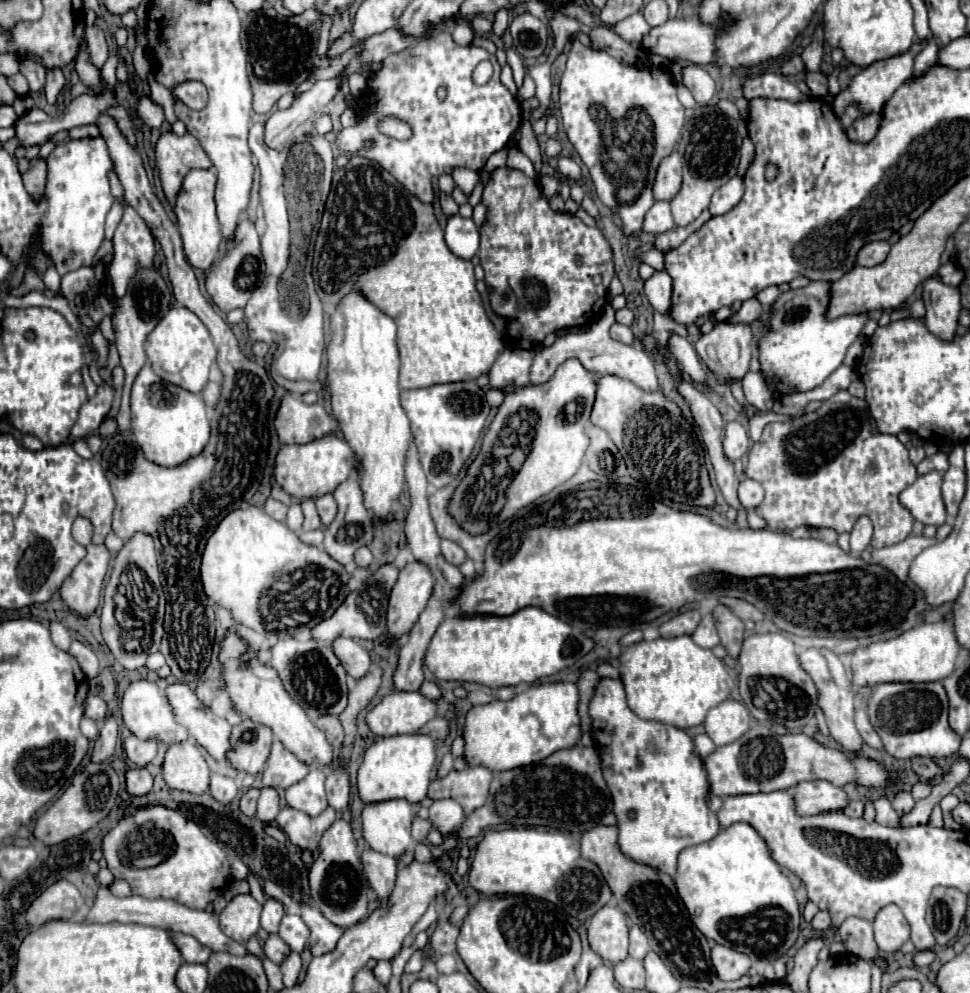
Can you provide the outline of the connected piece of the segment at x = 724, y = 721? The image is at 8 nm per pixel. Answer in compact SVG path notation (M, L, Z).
M728 698L724 700L724 704L718 704L708 712L704 728L716 746L726 746L748 732L750 712L742 702Z

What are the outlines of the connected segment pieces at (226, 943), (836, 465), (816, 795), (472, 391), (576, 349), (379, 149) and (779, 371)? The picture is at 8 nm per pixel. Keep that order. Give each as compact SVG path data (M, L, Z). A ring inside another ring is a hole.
M100 888L94 900L94 906L90 908L88 916L84 922L136 922L136 924L144 924L144 926L156 926L156 928L164 928L164 930L172 930L172 932L182 932L182 934L190 934L194 936L198 942L202 942L204 946L208 946L210 950L218 952L232 952L236 956L242 956L244 952L248 952L242 944L236 944L232 938L224 936L224 932L218 926L218 920L214 918L214 914L202 912L202 910L190 910L184 908L182 904L176 904L174 900L146 900L142 896L128 896L128 898L120 898L114 896L110 892L110 888Z
M840 390L824 400L816 412L792 418L790 422L772 422L764 428L760 442L750 450L746 478L758 480L766 490L766 498L756 508L756 514L762 516L770 528L790 532L798 526L810 526L832 528L842 534L850 532L860 516L868 516L874 524L872 548L884 548L908 538L914 518L900 506L898 494L918 478L918 472L908 460L906 446L896 436L882 434L874 428L874 420L866 414L866 408L864 398L854 398L846 390Z
M812 780L794 786L794 804L800 816L814 816L822 812L842 810L848 800L842 788L824 780Z
M474 380L464 384L436 384L402 390L400 402L412 422L412 434L420 448L420 462L428 482L436 488L446 488L470 458L490 414L484 390L480 390Z
M610 304L604 306L600 318L592 324L592 330L586 332L578 332L578 334L566 334L562 338L556 338L556 342L550 348L542 348L536 352L532 368L530 368L530 384L544 384L552 378L554 370L566 360L566 358L578 358L584 368L598 372L598 374L614 374L620 376L624 380L632 380L636 386L644 388L644 390L658 390L658 380L656 380L656 372L654 366L650 362L650 358L644 354L644 350L636 348L636 346L626 346L620 344L616 340L610 338L608 330L614 324L614 310Z
M440 30L426 40L420 40L416 46L390 54L388 58L382 60L380 70L376 70L366 88L366 96L362 100L362 114L354 126L342 128L336 132L336 146L344 154L364 154L368 160L378 162L386 172L390 172L404 188L408 188L418 200L422 202L432 202L432 176L442 176L442 174L452 174L456 168L470 168L474 172L482 172L486 160L506 148L506 144L512 140L514 132L522 124L522 106L520 102L510 94L510 90L500 82L500 64L494 54L486 52L484 48L478 46L458 46L452 40L450 30ZM480 60L490 60L494 64L494 74L488 84L478 86L472 82L472 72L478 66ZM438 88L446 88L446 98L444 102L438 100L436 92ZM384 116L400 116L404 118L410 128L412 128L412 138L398 142L388 136L382 136L376 128L378 120Z
M810 282L804 288L788 290L772 306L772 328L758 344L758 356L766 380L784 380L796 390L812 390L820 386L842 362L852 342L862 334L868 314L846 314L828 320L828 304L832 282Z

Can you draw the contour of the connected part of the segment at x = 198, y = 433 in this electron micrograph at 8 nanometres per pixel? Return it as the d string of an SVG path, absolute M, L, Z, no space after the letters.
M146 362L146 366L140 370L140 374L134 380L132 386L132 434L136 438L136 444L142 448L144 456L160 466L176 466L184 460L200 454L210 438L210 422L206 416L206 406L198 394L192 394L180 386L174 386L170 382L164 382L152 366Z

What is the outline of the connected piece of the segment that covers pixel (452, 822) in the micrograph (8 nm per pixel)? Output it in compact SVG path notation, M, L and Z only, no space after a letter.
M448 798L448 800L436 800L430 806L430 822L442 832L442 834L450 834L454 832L464 820L464 810L462 806Z

